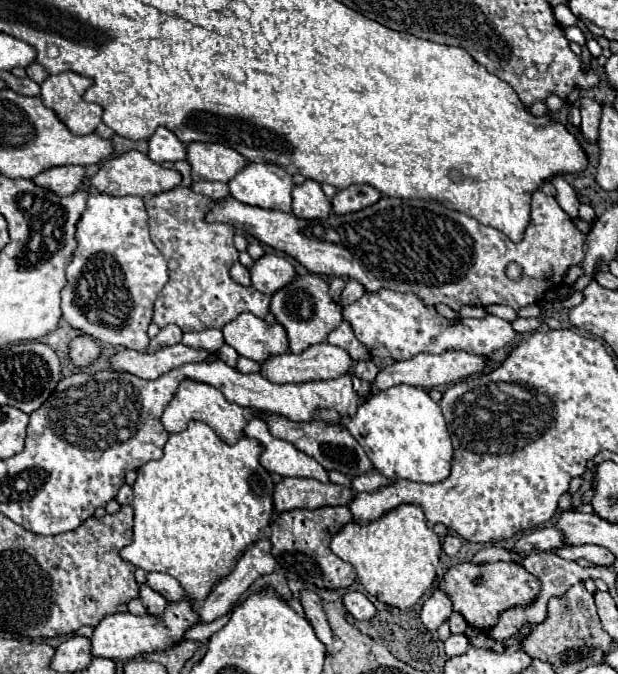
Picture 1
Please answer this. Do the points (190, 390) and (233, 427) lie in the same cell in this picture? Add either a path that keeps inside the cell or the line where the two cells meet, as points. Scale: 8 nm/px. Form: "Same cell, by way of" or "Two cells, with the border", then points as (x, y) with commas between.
Same cell, by way of (226, 405), (235, 426)

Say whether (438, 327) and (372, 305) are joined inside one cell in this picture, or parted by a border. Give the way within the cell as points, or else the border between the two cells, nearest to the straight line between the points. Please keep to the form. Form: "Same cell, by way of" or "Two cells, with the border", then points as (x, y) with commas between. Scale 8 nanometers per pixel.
Same cell, by way of (420, 344), (413, 348), (386, 333), (369, 308)

